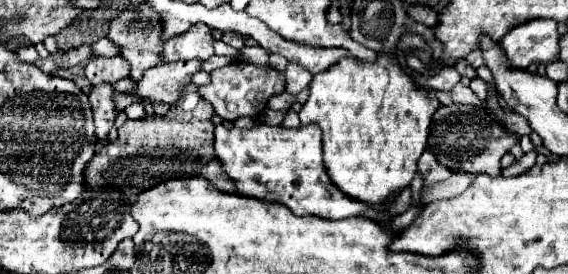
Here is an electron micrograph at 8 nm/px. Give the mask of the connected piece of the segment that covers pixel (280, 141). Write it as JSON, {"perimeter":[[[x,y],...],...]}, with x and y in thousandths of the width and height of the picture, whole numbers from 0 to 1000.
{"perimeter":[[[468,449],[447,456],[444,471],[401,471],[394,456],[380,456],[377,551],[380,573],[391,588],[398,631],[408,639],[408,653],[415,661],[415,704],[447,726],[500,741],[518,785],[609,799],[627,792],[644,763],[683,770],[701,719],[697,704],[683,741],[669,741],[669,755],[658,755],[606,712],[581,661],[581,639],[574,639],[574,609],[567,588],[567,478],[553,449],[525,471],[507,471],[493,456],[479,464]]]}

